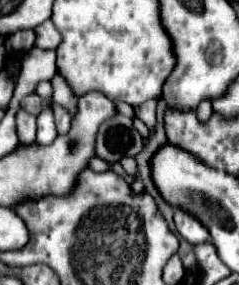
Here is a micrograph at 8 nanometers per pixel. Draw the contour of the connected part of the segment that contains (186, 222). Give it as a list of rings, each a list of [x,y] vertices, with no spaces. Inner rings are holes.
[[[178,209],[176,215],[174,215],[174,223],[176,223],[176,229],[178,233],[190,241],[192,245],[198,245],[198,243],[204,243],[210,235],[208,235],[208,229],[190,213]]]

